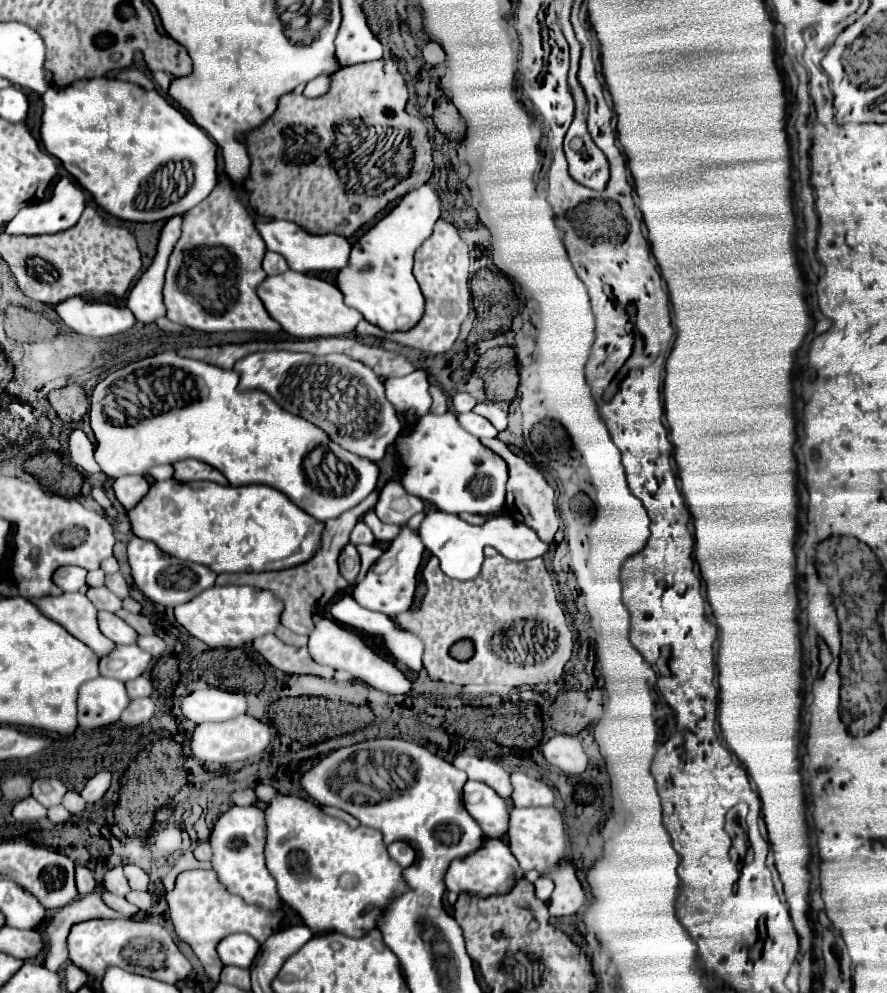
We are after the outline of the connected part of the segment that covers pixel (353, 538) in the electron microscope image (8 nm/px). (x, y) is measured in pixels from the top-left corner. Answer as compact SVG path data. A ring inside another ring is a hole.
M358 520L358 524L354 526L354 530L352 530L352 534L350 534L350 542L354 542L356 546L358 544L374 544L374 534L372 534L372 530L362 522L362 520Z

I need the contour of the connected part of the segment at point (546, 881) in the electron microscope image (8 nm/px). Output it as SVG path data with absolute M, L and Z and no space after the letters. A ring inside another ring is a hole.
M540 877L535 883L535 895L540 898L540 900L548 900L550 898L550 894L552 894L552 890L554 890L554 882L550 880L550 878Z

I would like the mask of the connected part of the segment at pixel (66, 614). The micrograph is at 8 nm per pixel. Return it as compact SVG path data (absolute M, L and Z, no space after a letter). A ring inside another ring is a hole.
M68 592L60 596L44 596L30 600L46 618L60 622L72 636L90 646L98 656L104 656L114 648L114 642L108 640L104 634L100 634L96 622L98 610L84 594Z

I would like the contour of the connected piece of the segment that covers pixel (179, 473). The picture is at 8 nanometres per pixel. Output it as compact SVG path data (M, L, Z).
M180 460L174 464L174 478L180 482L190 482L190 480L210 480L218 482L222 486L228 486L228 480L212 466L200 462L200 460Z

